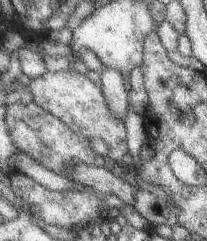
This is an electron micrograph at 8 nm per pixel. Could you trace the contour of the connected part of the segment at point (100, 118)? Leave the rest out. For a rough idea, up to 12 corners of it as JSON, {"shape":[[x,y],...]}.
{"shape":[[69,69],[27,80],[34,101],[75,133],[128,152],[101,88]]}

